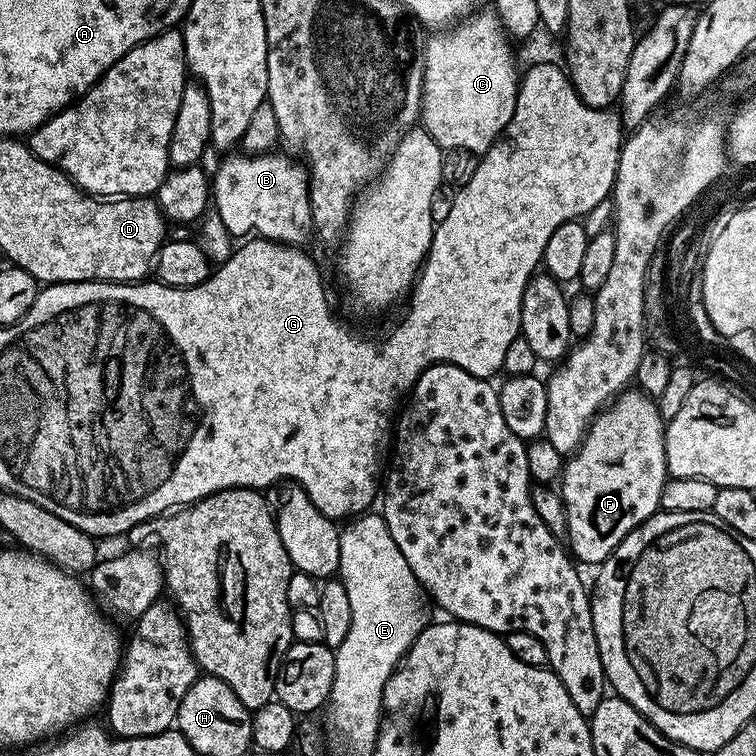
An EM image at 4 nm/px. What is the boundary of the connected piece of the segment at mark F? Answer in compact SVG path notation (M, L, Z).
M625 390L596 415L580 447L567 457L558 491L566 506L566 544L581 565L603 564L630 530L656 515L668 476L665 427L653 397Z

